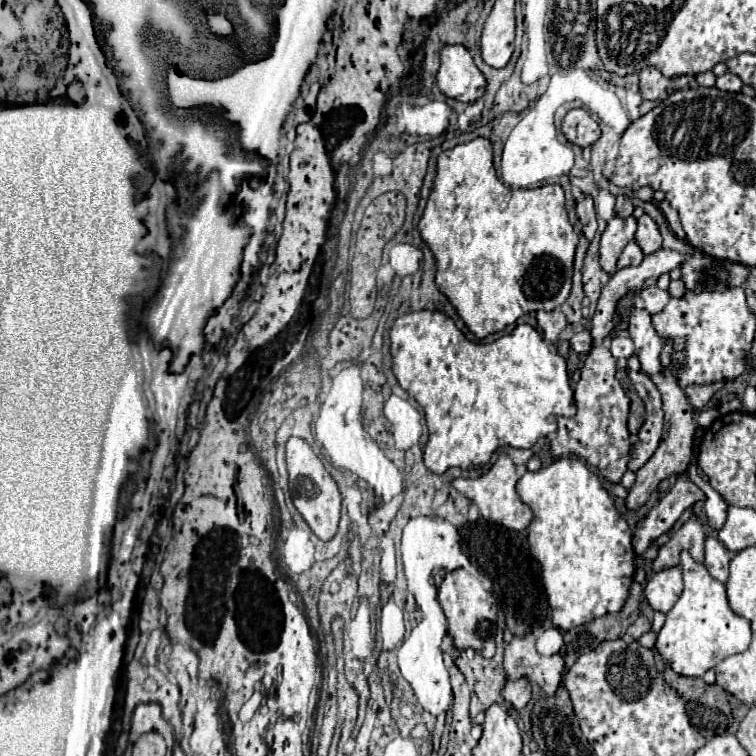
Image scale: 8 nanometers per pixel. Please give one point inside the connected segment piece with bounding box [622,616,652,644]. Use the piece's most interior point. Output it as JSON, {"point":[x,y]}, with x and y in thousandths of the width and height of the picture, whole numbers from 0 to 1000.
{"point":[849,827]}

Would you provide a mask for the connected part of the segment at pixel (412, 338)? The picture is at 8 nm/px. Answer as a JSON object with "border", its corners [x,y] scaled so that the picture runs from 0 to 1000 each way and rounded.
{"border":[[[556,410],[529,418],[516,437],[516,450],[521,495],[529,511],[548,524],[563,548],[569,582],[561,593],[561,614],[577,627],[587,627],[598,616],[640,616],[661,590],[704,593],[712,579],[735,571],[741,550],[751,553],[762,548],[749,476],[730,466],[717,442],[698,429],[683,431],[677,442],[664,444],[656,452],[627,455],[587,413]]]}

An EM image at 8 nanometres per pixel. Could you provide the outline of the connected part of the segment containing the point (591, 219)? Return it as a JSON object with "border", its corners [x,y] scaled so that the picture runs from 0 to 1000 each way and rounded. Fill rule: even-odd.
{"border":[[[770,259],[762,267],[762,283],[770,296],[770,307],[775,315],[786,315],[788,310],[788,278],[786,278],[786,265],[783,259]]]}

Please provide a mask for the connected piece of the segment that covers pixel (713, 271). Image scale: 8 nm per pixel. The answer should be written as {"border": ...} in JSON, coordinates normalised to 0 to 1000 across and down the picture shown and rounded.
{"border":[[[929,333],[915,336],[902,349],[902,373],[910,386],[958,386],[963,381],[984,378],[992,354],[952,344]]]}

